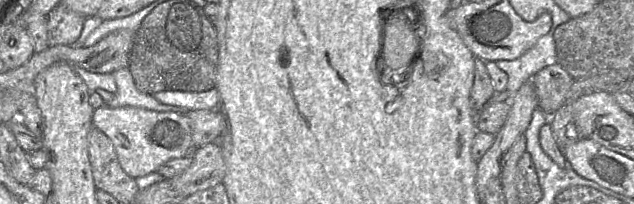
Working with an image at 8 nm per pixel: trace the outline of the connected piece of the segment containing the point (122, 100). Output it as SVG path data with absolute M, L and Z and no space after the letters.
M129 67L121 68L114 73L117 91L114 98L107 104L111 108L138 107L158 112L177 112L187 114L188 110L182 107L166 105L159 102L153 95L140 92L135 85Z

